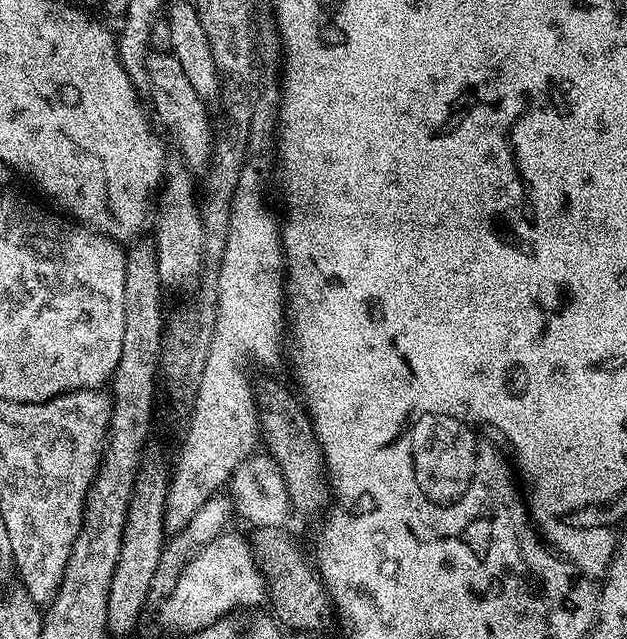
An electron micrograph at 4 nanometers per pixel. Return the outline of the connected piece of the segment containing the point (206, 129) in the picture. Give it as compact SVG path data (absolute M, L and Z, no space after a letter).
M170 51L151 52L146 61L147 82L152 87L153 114L159 121L168 127L175 135L178 145L182 152L181 158L184 159L190 171L194 173L203 172L208 168L212 157L214 144L214 127L212 117L210 119L206 109L205 100L197 97L197 91L186 78L186 73L182 72L181 62L176 55Z

